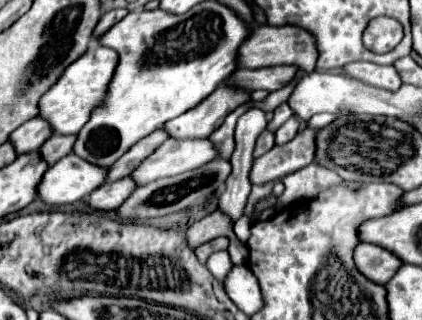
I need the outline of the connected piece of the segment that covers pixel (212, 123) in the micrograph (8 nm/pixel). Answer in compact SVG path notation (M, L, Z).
M222 84L204 102L190 108L190 112L170 120L164 128L176 138L208 138L216 128L222 126L224 118L238 106L250 100L250 92Z

